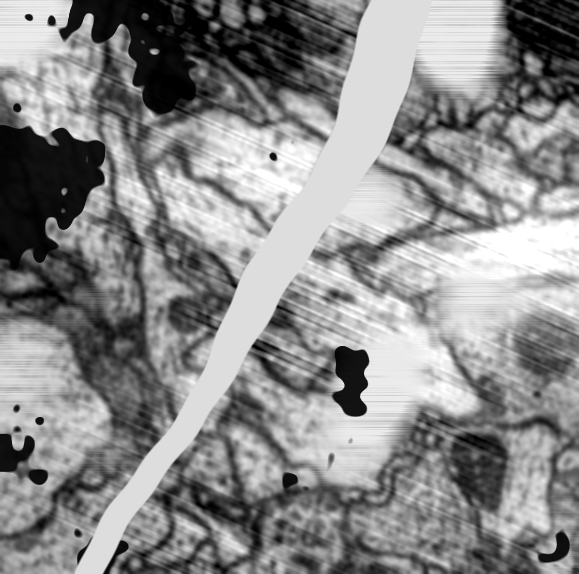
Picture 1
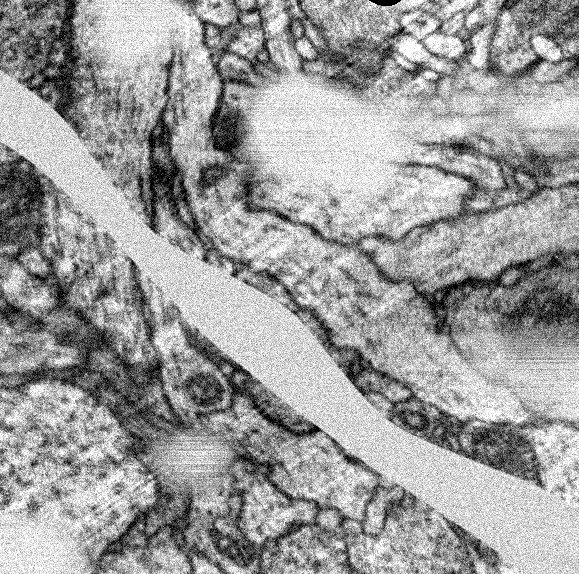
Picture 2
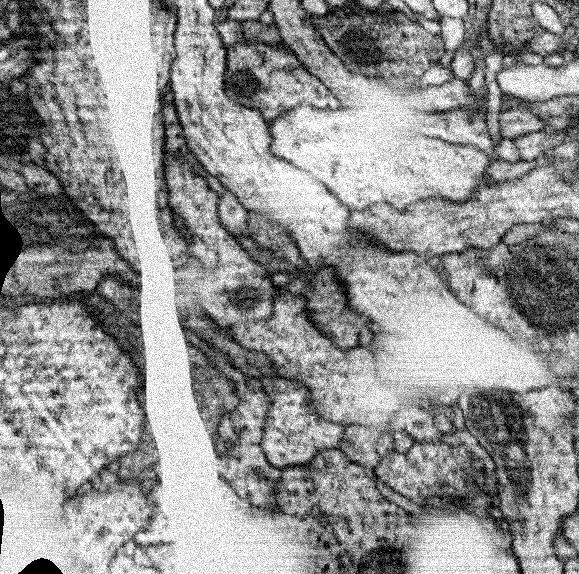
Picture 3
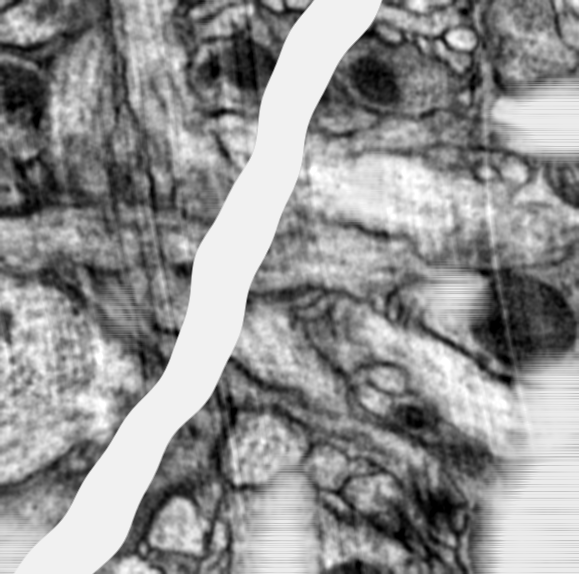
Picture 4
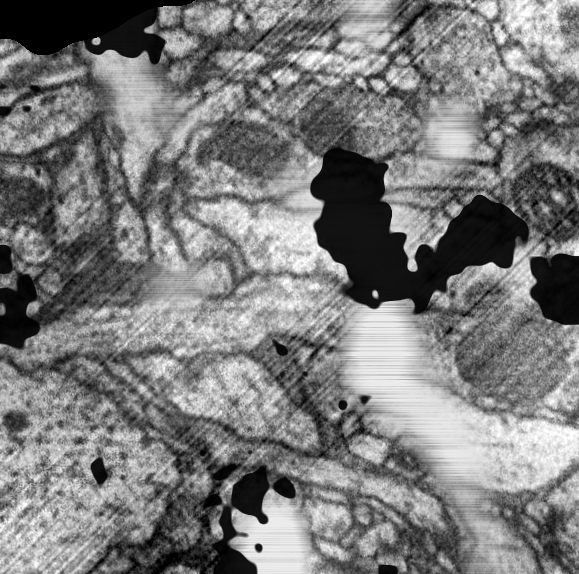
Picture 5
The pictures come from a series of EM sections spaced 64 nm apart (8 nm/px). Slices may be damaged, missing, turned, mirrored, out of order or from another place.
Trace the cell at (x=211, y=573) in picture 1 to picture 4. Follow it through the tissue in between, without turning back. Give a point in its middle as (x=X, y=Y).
(x=220, y=539)

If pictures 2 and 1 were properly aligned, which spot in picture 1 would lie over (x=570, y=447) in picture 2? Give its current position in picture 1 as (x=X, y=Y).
(x=541, y=462)

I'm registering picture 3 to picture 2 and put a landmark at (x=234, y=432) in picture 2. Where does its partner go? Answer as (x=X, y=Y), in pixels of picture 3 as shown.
(x=270, y=346)

